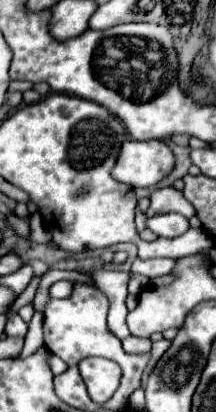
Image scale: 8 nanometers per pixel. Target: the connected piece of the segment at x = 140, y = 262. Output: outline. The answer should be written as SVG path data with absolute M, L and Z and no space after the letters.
M134 259L132 263L132 273L146 275L148 279L168 275L176 265L176 259Z

